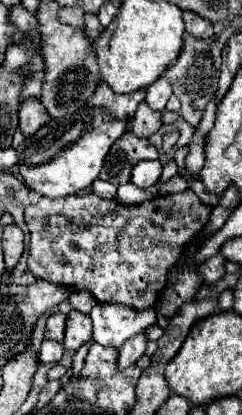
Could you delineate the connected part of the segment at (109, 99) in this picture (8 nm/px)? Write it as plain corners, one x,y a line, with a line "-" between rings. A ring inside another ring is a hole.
101,84
97,86
95,96
89,100
89,106
103,108
103,112
119,120
131,120
139,102
143,100
145,100
145,90
137,90
131,94
115,94
107,84

